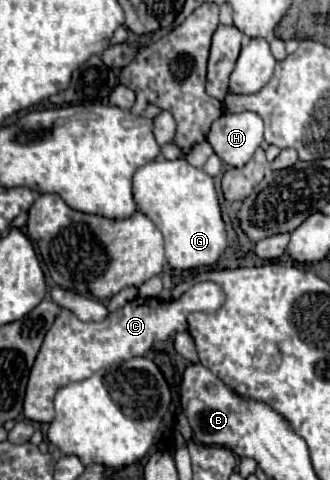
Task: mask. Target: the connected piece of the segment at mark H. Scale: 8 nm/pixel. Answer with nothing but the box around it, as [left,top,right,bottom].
[206,112,264,168]

